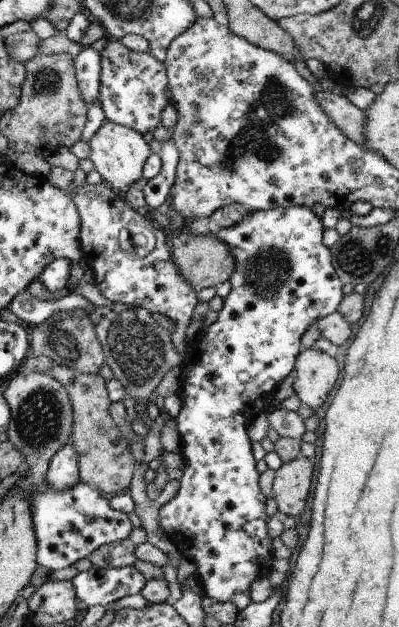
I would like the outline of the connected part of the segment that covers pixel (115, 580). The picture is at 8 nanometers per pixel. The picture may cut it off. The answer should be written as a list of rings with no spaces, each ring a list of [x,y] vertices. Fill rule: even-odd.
[[[133,565],[105,570],[91,567],[79,571],[70,581],[75,585],[80,601],[89,607],[101,605],[106,608],[123,596],[137,594],[147,582]]]

